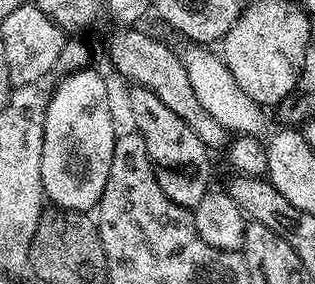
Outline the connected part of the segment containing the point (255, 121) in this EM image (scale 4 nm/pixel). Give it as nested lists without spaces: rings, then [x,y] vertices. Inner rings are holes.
[[[187,44],[181,50],[181,59],[185,66],[185,72],[189,74],[189,84],[193,92],[205,107],[205,112],[217,120],[223,129],[232,135],[258,135],[259,129],[267,122],[268,111],[259,103],[253,101],[244,90],[233,80],[233,72],[223,63],[222,57],[215,54],[214,49],[208,48],[203,44]]]

